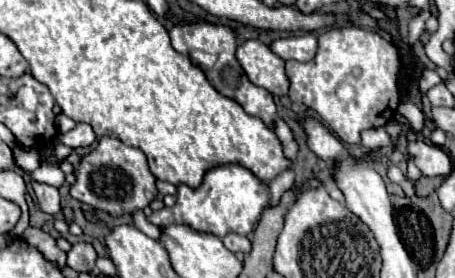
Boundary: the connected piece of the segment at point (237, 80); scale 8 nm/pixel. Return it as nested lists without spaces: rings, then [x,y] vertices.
[[[188,22],[188,24],[176,24],[172,26],[172,30],[168,32],[170,40],[172,40],[172,48],[178,50],[180,54],[194,54],[194,52],[204,52],[204,54],[212,54],[216,56],[214,68],[212,70],[204,70],[210,84],[224,96],[236,100],[248,114],[262,118],[266,124],[272,124],[276,118],[276,104],[274,98],[268,90],[254,86],[242,66],[236,60],[236,48],[238,48],[238,40],[236,40],[236,30],[232,30],[226,24],[212,24],[212,22]]]

